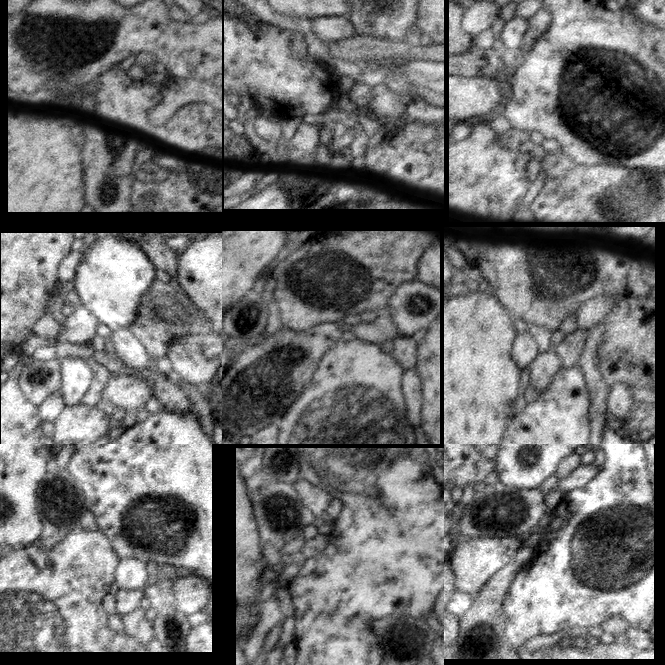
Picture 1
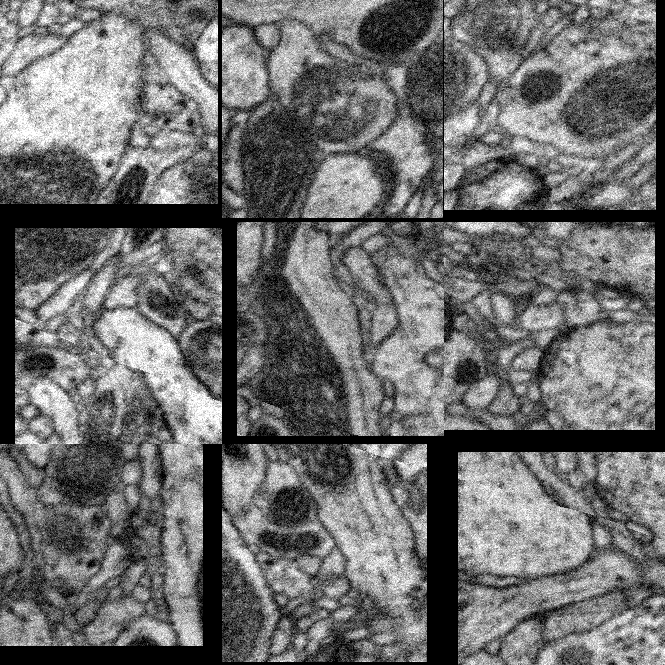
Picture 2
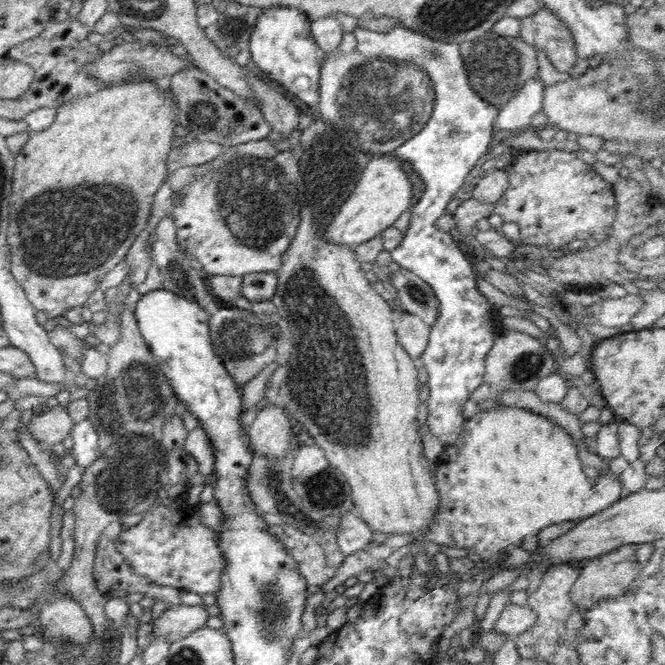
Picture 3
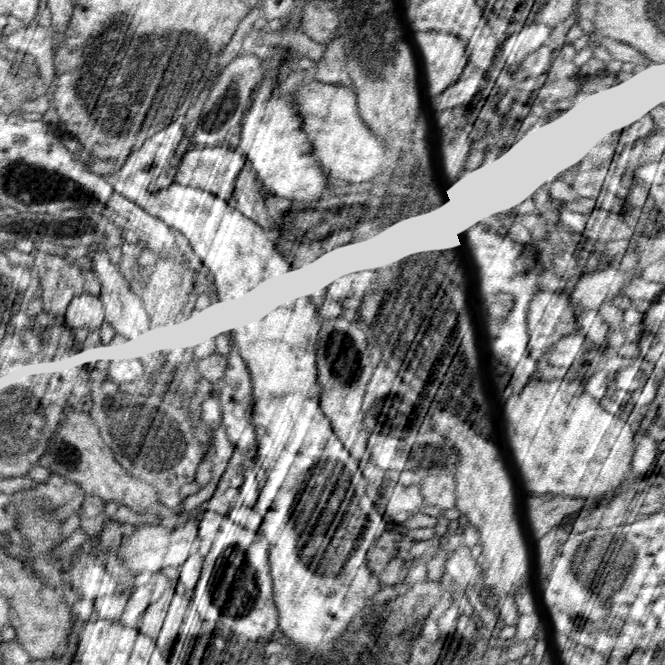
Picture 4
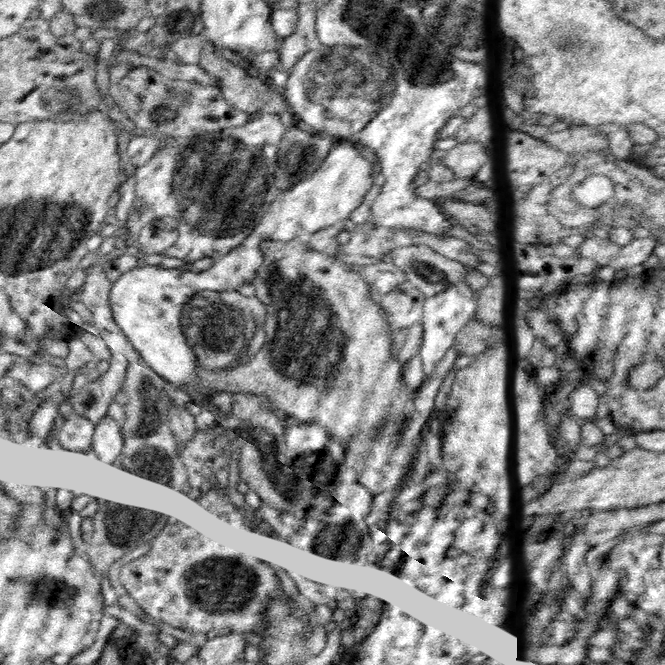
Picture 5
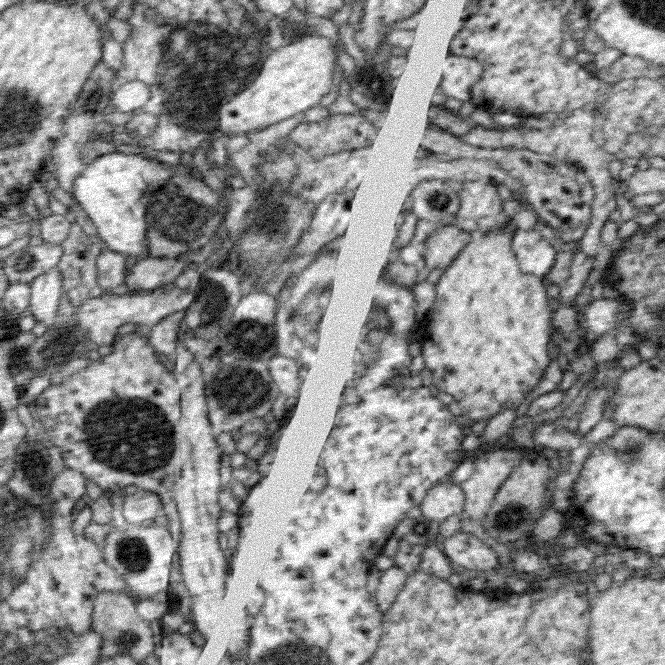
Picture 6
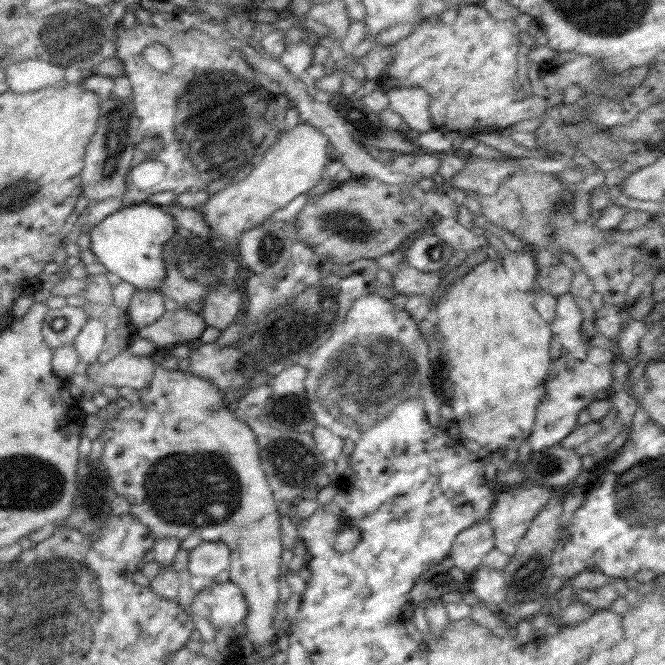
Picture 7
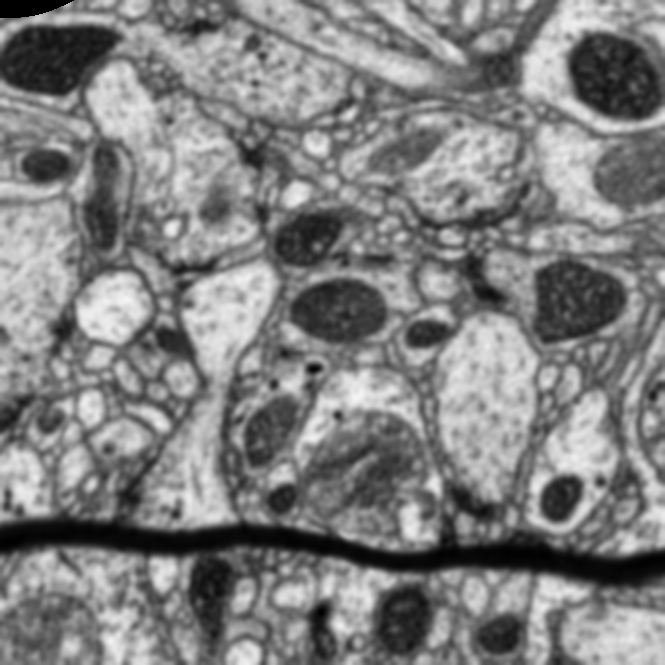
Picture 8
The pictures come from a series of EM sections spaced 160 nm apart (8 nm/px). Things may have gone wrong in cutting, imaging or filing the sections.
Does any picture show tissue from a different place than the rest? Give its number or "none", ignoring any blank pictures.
none

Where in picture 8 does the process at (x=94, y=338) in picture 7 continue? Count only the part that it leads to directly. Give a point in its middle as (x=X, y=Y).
(x=91, y=405)

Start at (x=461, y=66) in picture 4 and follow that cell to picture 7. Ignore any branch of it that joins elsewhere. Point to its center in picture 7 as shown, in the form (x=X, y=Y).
(x=294, y=167)

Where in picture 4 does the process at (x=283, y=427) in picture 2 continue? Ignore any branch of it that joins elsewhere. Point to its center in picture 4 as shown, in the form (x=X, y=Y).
(x=344, y=366)

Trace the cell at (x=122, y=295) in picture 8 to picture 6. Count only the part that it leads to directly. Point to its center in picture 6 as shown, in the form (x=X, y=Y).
(x=113, y=191)

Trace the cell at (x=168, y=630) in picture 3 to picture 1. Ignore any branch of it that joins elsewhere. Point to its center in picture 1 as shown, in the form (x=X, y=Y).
(x=191, y=593)

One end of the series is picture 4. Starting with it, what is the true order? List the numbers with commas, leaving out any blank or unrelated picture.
4, 2, 3, 5, 6, 7, 1, 8

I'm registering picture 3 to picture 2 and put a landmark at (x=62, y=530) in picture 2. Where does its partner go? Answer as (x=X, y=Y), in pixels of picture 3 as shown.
(x=109, y=536)

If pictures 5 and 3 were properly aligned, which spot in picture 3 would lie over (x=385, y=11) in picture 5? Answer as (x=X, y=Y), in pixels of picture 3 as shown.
(x=423, y=33)

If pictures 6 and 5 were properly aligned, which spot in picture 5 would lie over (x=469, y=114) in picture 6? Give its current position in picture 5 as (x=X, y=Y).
(x=470, y=201)

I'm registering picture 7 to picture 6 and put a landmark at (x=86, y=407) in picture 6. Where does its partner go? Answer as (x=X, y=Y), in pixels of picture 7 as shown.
(x=148, y=466)

